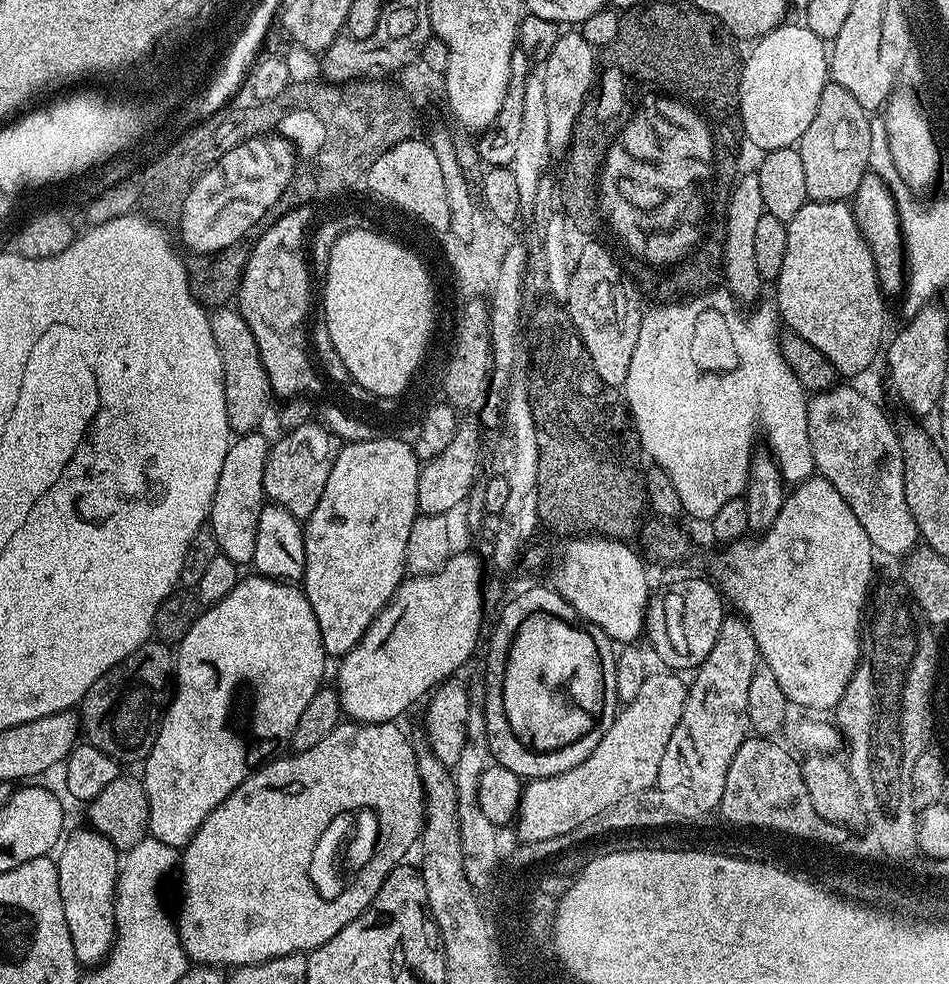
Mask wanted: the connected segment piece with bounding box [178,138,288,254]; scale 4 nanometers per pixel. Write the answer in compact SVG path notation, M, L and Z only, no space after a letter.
M255 138L239 147L239 151L224 154L218 170L207 175L202 188L191 192L187 207L178 217L178 227L181 242L196 252L192 254L212 254L220 245L235 240L276 199L287 179L288 167L276 164L273 156L277 154L278 144L267 144L266 141Z

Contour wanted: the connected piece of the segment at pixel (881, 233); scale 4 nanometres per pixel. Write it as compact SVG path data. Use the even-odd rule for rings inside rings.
M869 174L862 178L854 197L856 225L868 244L876 263L876 277L880 280L880 291L889 297L896 296L906 288L906 249L904 234L900 230L900 215L896 212L896 199L881 176Z

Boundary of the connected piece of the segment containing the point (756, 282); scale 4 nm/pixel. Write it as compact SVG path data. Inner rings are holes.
M756 175L742 176L735 181L728 198L728 214L722 229L722 237L724 236L724 280L728 283L726 292L733 300L744 305L754 303L760 296L762 279L755 265L754 233L757 232L758 220L762 218L765 210L762 186L758 186Z

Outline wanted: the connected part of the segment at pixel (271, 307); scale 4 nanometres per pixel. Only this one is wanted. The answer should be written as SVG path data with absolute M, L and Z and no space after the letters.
M293 212L264 236L249 264L248 275L240 279L239 291L234 297L240 316L246 326L250 326L254 342L258 342L258 354L262 354L262 366L266 366L266 378L272 391L283 398L308 394L316 384L316 374L318 376L310 359L310 340L306 328L304 332L308 299L312 296L308 289L310 268L303 266L300 260L300 227L306 220L306 212Z

